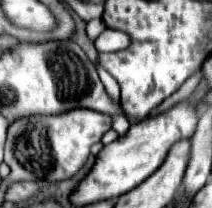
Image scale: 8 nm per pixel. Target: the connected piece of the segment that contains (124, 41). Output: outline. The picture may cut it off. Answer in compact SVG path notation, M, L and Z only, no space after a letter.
M106 28L94 42L98 52L118 52L124 50L128 46L128 34L120 32L120 30L110 30Z

